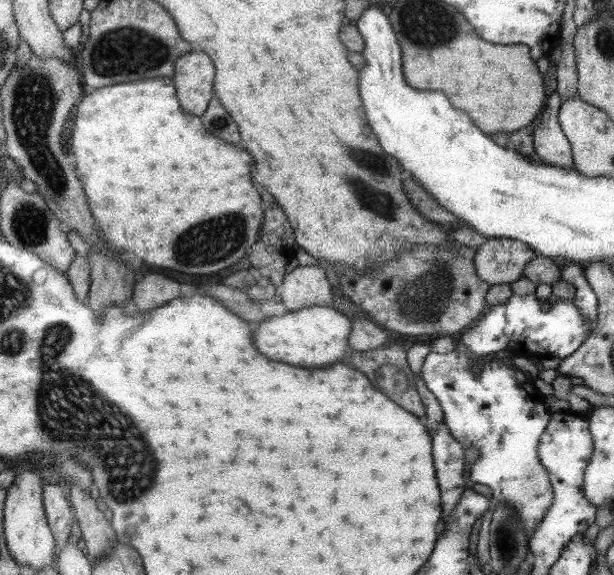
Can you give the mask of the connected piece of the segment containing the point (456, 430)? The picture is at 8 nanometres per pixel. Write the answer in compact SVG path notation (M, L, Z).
M456 348L447 354L431 350L420 374L425 386L437 397L450 434L463 443L463 448L479 449L479 461L470 466L471 480L489 491L497 505L505 503L517 513L529 544L555 500L554 484L539 455L549 412L543 396L533 386L532 376L501 364L501 360L479 364Z

